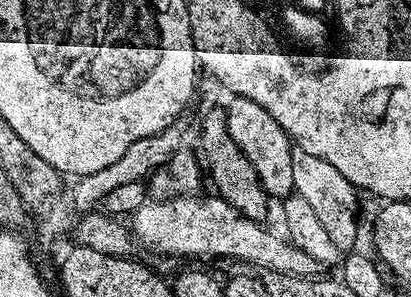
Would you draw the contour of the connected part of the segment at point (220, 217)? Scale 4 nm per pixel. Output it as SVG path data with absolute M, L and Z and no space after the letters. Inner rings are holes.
M218 195L172 196L163 201L146 200L131 216L129 225L142 246L149 246L169 257L177 255L203 255L205 257L229 257L257 266L257 269L274 269L279 273L314 278L323 269L308 253L295 246L284 236L279 237L265 229L256 220L249 219L235 210Z

